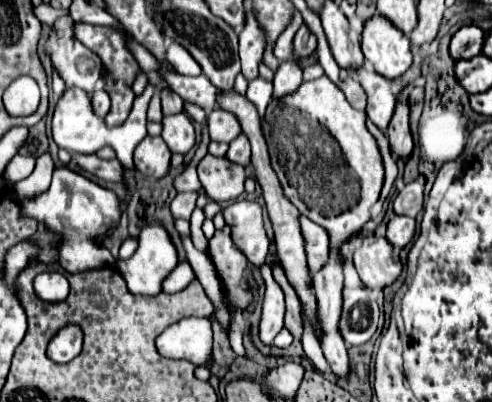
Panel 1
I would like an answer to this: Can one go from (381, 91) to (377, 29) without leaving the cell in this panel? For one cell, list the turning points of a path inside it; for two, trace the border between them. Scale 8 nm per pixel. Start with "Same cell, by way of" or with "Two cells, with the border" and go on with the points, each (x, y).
Two cells, with the border (367, 65), (371, 66), (378, 74), (381, 74), (382, 76), (385, 76), (386, 78), (389, 78), (391, 80)

